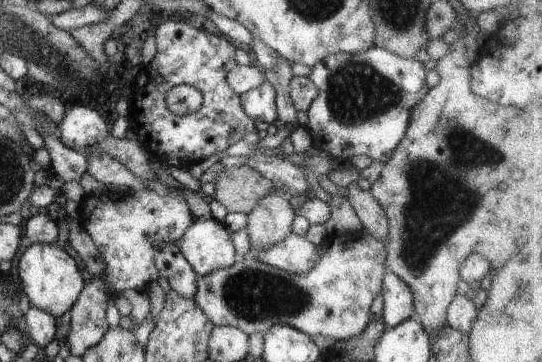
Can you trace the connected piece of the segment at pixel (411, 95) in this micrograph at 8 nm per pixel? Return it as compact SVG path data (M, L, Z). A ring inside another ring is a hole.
M372 47L368 50L361 51L360 53L336 53L331 54L328 57L324 57L320 62L317 62L310 71L309 79L316 85L318 91L318 96L314 99L314 102L309 104L309 109L306 111L307 114L307 126L309 134L311 135L312 142L318 148L322 148L322 144L326 142L338 142L336 146L340 148L342 144L350 146L352 148L352 154L356 155L358 150L362 150L362 154L366 154L368 158L372 158L374 162L384 161L390 158L390 155L394 152L394 149L400 144L400 141L404 138L406 134L406 129L409 125L409 120L411 117L411 110L424 98L425 92L429 90L431 83L433 81L432 73L428 73L426 68L422 66L420 61L416 59L401 57L397 54L392 54L390 51L383 49L382 47Z

